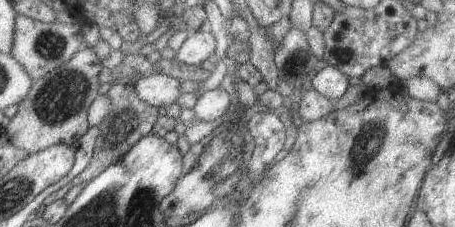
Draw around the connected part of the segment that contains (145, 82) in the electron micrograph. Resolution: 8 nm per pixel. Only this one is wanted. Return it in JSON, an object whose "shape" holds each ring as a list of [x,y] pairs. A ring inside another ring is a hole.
{"shape":[[[165,73],[142,77],[137,80],[137,90],[143,100],[153,106],[171,106],[177,102],[185,92],[181,91],[183,80],[173,78]]]}

